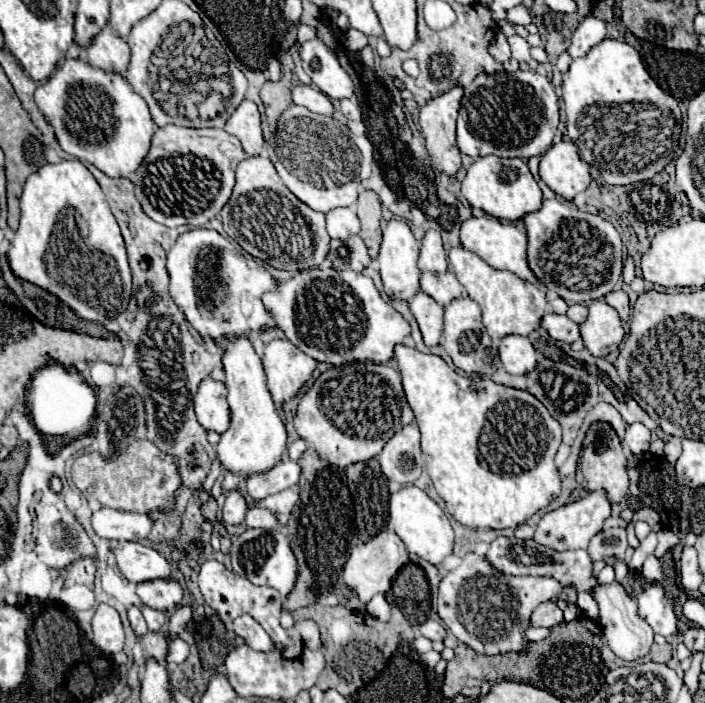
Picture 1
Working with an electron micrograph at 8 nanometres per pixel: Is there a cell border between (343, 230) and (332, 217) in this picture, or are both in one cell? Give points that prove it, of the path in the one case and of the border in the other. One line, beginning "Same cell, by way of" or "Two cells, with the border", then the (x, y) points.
Same cell, by way of (337, 224)

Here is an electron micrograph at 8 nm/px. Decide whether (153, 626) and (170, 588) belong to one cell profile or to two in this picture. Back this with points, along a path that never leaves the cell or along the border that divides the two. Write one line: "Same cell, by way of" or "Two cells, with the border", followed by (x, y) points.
Two cells, with the border (141, 603), (145, 604), (146, 606), (149, 606), (150, 608), (164, 611), (166, 614), (168, 614)

